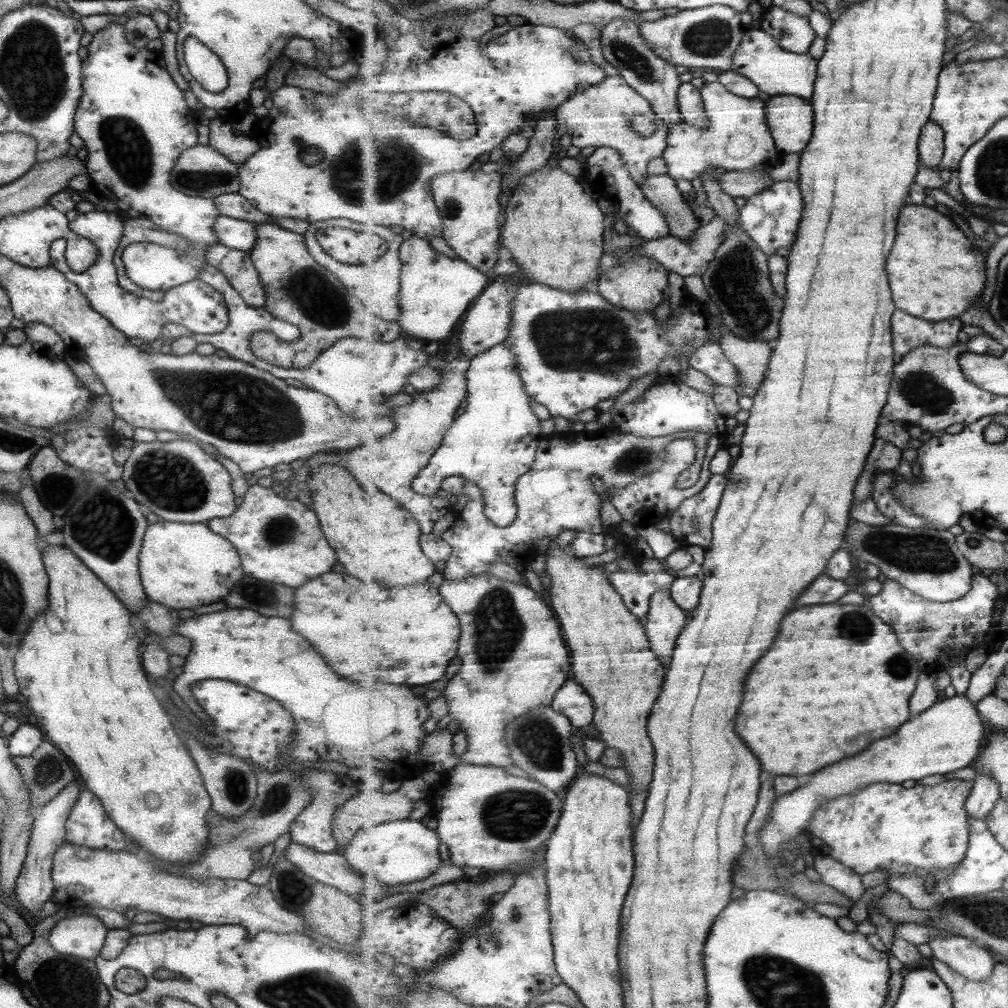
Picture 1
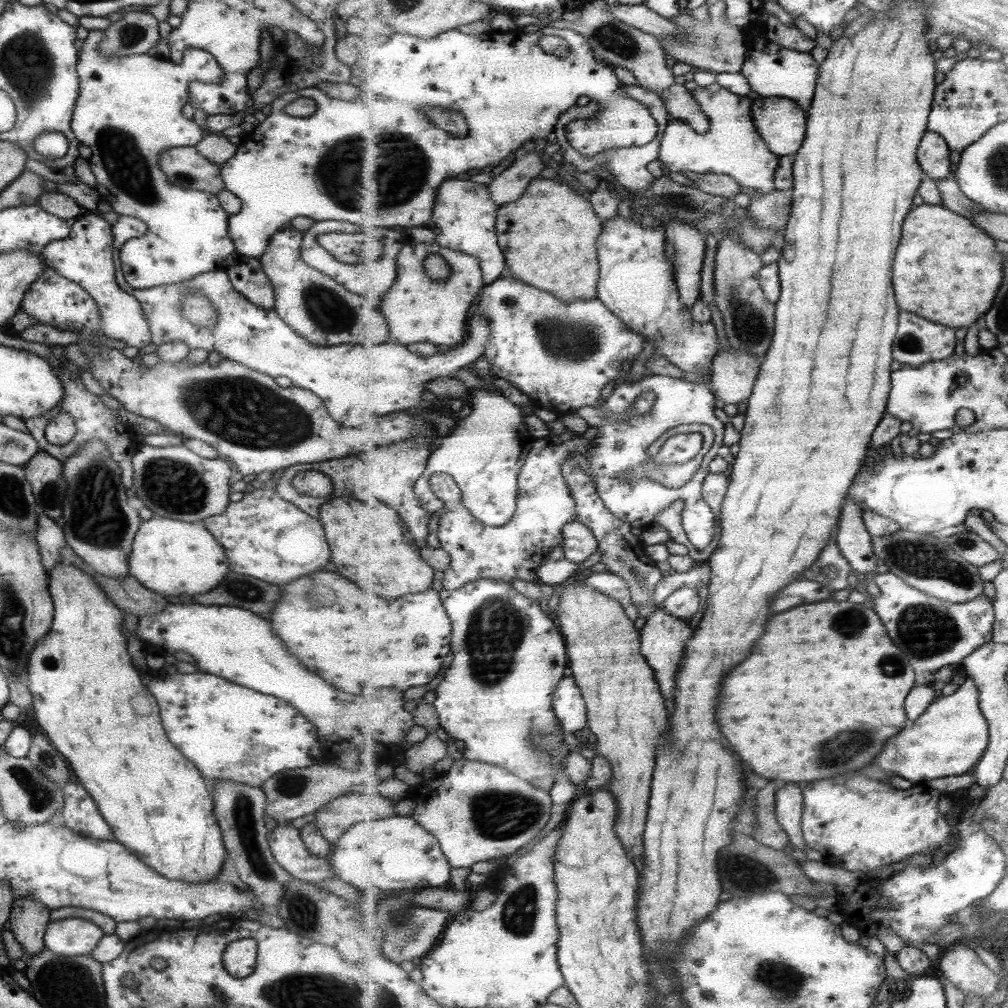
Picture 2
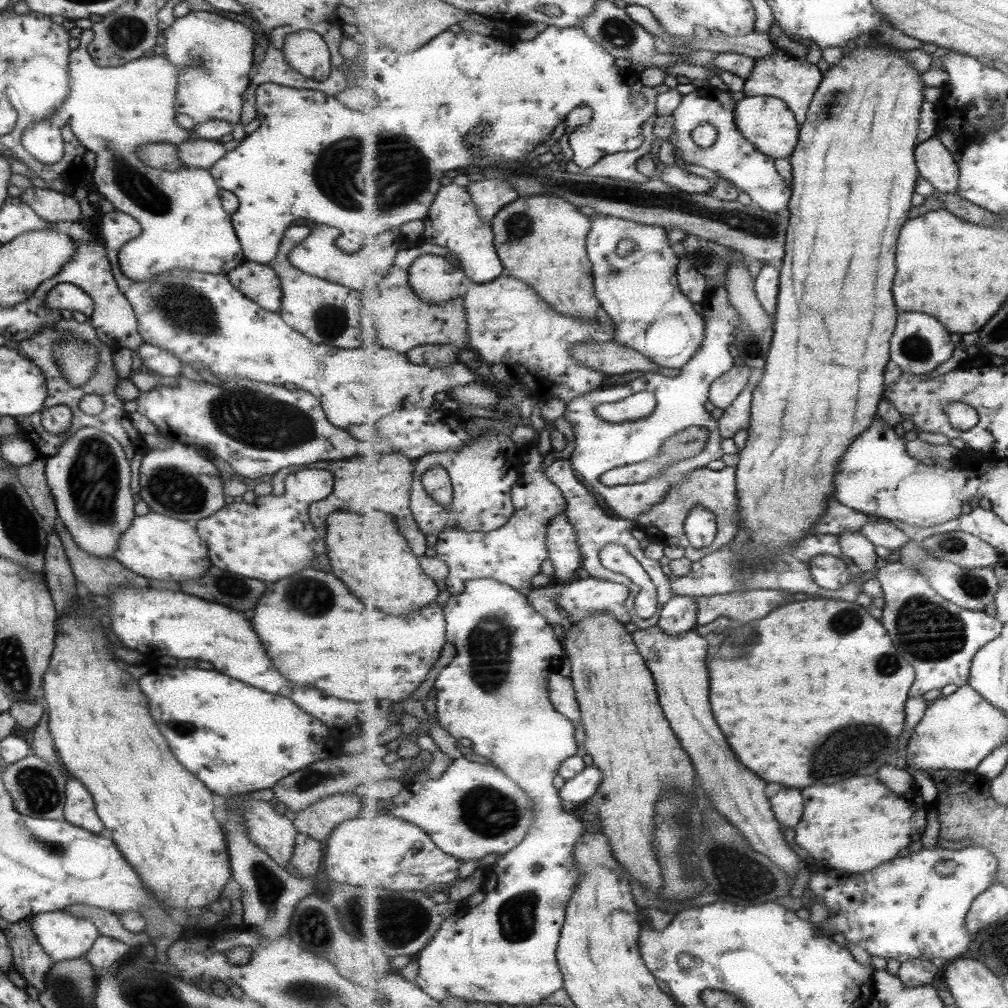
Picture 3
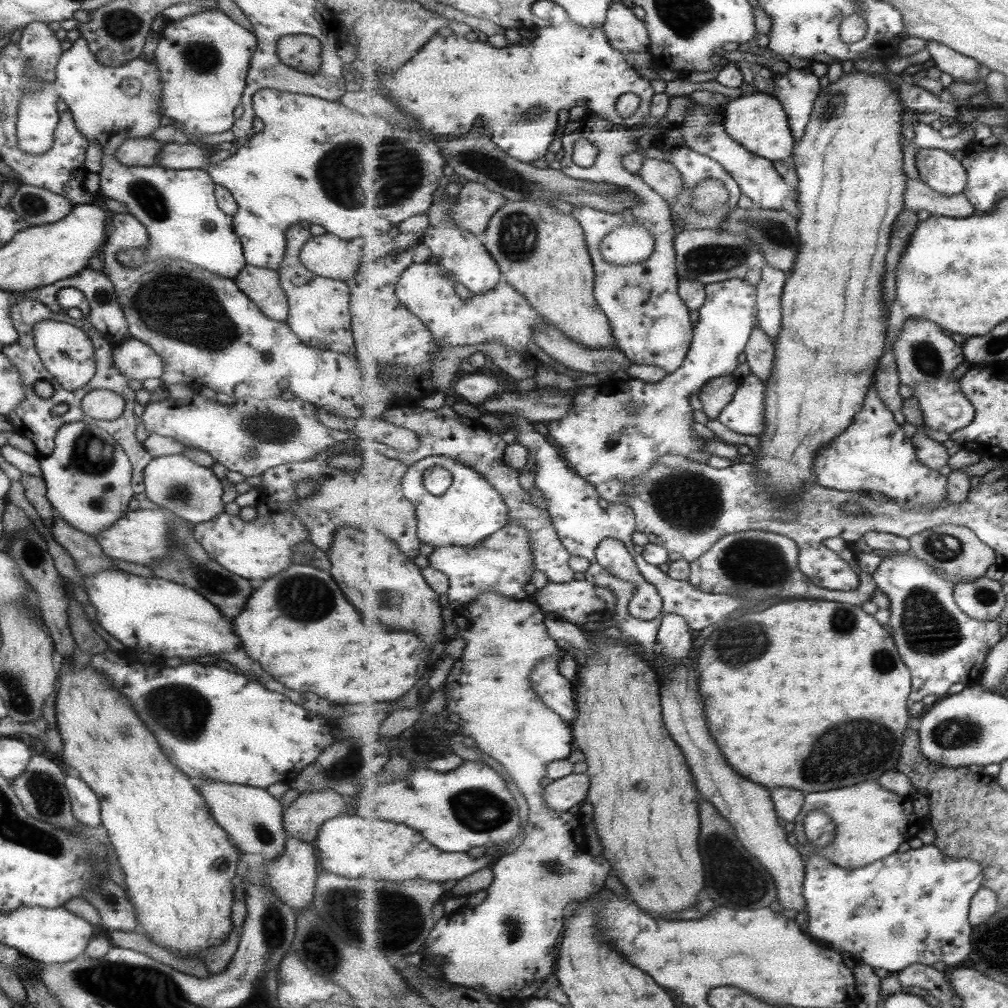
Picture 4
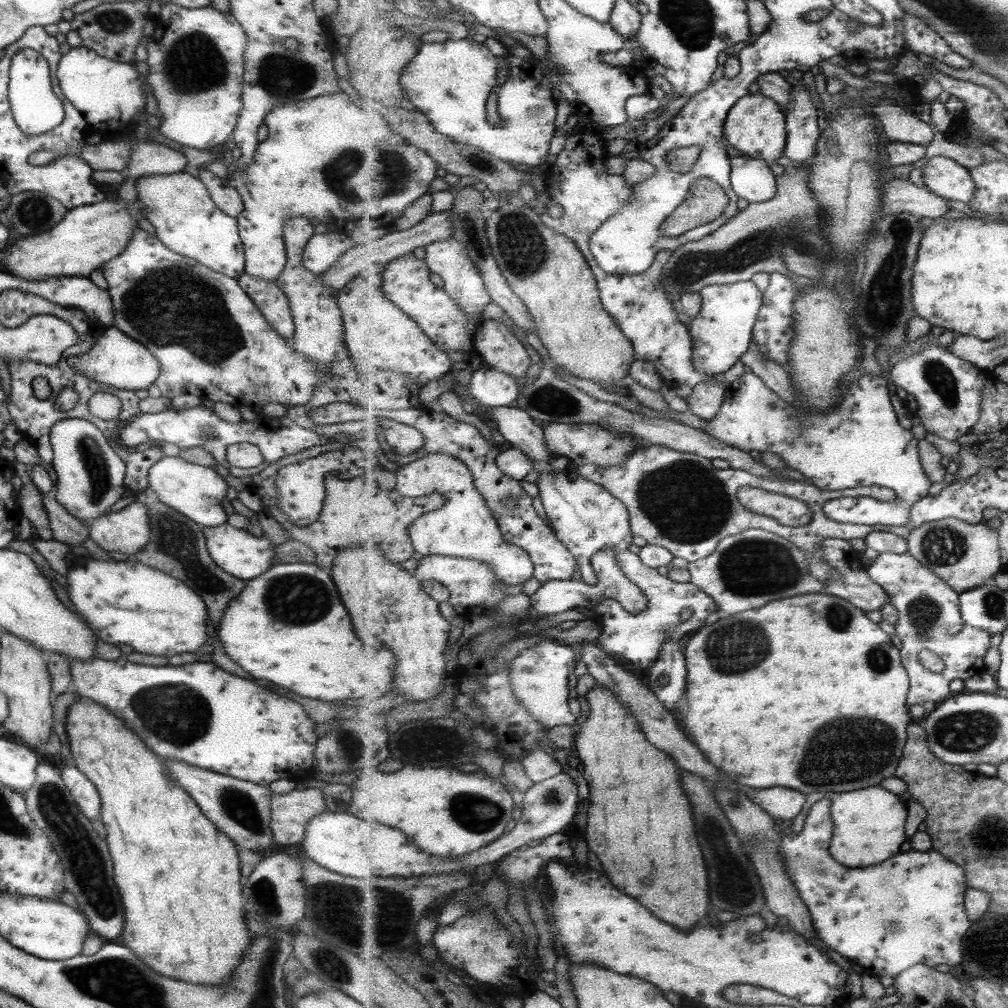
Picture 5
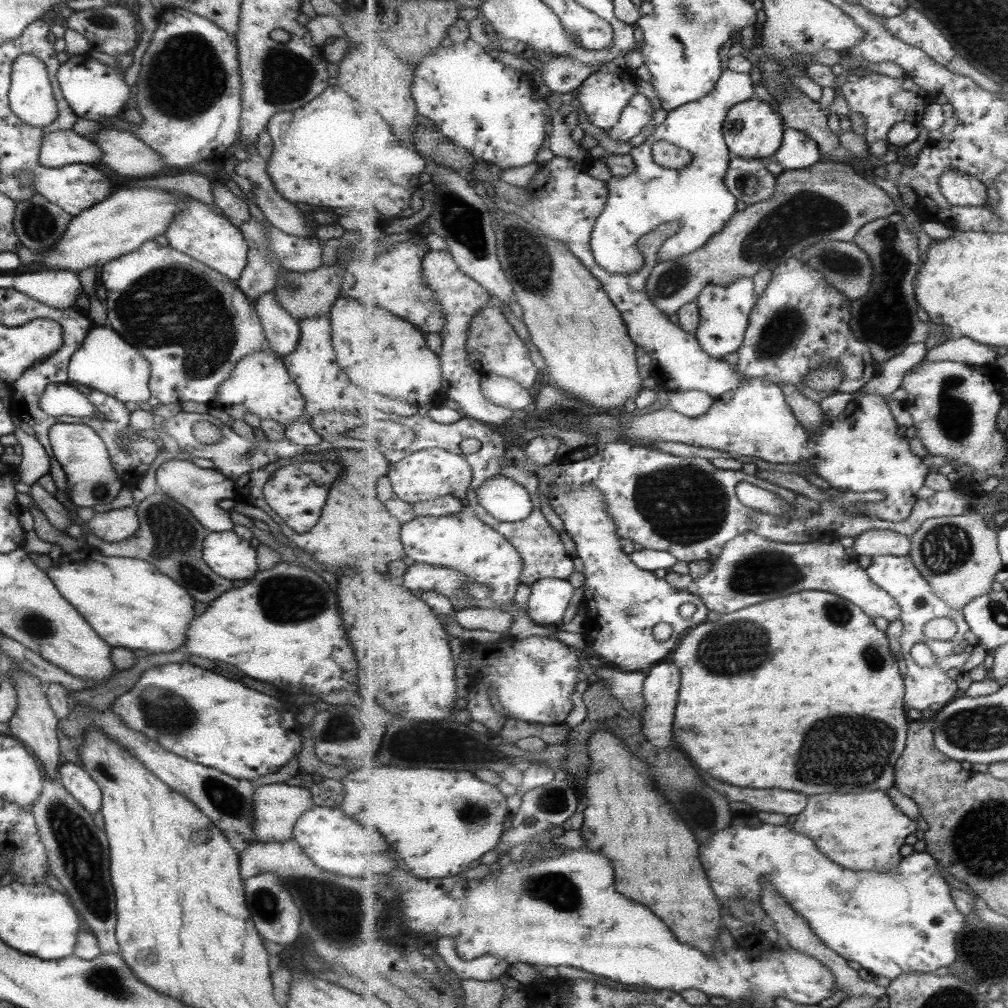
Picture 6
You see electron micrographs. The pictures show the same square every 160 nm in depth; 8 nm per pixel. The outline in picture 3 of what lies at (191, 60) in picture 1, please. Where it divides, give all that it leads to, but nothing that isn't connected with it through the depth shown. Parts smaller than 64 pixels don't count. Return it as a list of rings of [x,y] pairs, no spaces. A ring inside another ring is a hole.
[[[83,29],[78,46],[70,50],[68,56],[70,92],[47,122],[53,128],[61,128],[63,124],[69,124],[77,142],[95,154],[95,167],[90,172],[95,190],[105,200],[109,200],[115,211],[132,216],[140,224],[141,232],[119,249],[117,258],[120,271],[123,276],[135,282],[152,279],[172,268],[226,275],[244,261],[244,256],[233,230],[230,215],[223,210],[218,195],[220,188],[215,184],[213,177],[207,170],[185,166],[178,171],[160,171],[159,168],[151,168],[143,164],[136,155],[137,149],[143,145],[179,144],[189,141],[187,129],[175,123],[176,112],[173,110],[180,70],[159,55],[137,58],[115,68],[99,68],[93,64],[86,49],[93,35],[91,29]]]

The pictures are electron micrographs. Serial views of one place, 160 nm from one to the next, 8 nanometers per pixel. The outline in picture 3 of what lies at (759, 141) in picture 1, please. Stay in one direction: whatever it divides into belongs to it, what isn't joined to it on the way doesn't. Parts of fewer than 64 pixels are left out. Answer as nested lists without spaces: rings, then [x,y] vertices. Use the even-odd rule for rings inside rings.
[[[705,83],[696,88],[695,92],[683,97],[681,104],[672,114],[676,120],[677,133],[671,141],[674,152],[685,163],[704,166],[730,180],[763,210],[772,213],[789,210],[792,187],[779,174],[775,159],[751,144],[739,130],[735,116],[736,100],[731,97],[731,93],[729,90],[715,89]],[[702,124],[712,124],[717,129],[718,138],[713,147],[699,147],[699,144],[694,142],[692,132]]]

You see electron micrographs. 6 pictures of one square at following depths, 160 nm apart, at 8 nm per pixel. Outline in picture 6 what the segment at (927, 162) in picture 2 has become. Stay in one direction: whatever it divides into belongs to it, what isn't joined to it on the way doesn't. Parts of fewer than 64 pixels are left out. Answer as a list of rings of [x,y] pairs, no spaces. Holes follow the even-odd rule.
[[[950,168],[942,174],[941,191],[951,204],[983,207],[988,205],[988,186],[968,172]]]

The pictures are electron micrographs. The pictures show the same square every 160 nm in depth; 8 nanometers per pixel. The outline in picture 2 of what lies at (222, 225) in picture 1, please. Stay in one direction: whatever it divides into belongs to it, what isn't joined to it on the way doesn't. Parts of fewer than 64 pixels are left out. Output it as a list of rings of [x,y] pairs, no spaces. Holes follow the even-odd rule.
[[[547,26],[539,32],[523,34],[521,38],[515,38],[512,31],[498,32],[490,28],[481,33],[481,36],[453,29],[429,40],[395,32],[380,36],[375,41],[353,45],[348,48],[348,52],[357,66],[366,58],[387,58],[387,74],[391,74],[391,100],[383,100],[377,96],[367,97],[361,91],[353,100],[344,101],[327,96],[316,86],[285,92],[270,102],[270,114],[264,121],[251,133],[242,136],[235,154],[219,165],[224,189],[240,200],[240,211],[228,215],[227,219],[228,237],[234,250],[240,255],[258,259],[263,254],[269,237],[287,227],[289,220],[295,216],[305,216],[315,222],[338,220],[357,226],[396,229],[426,226],[434,216],[436,196],[444,180],[453,179],[471,168],[487,171],[501,164],[504,157],[513,153],[519,155],[525,142],[549,136],[553,132],[553,126],[559,122],[559,117],[579,104],[579,96],[587,96],[588,101],[600,102],[600,111],[594,116],[595,120],[573,121],[567,128],[570,144],[586,157],[595,156],[610,148],[647,146],[658,134],[658,122],[653,118],[650,108],[628,96],[622,88],[623,83],[613,72],[614,66],[597,62],[596,52],[591,48],[587,37],[570,28]],[[545,34],[563,36],[571,44],[569,55],[559,58],[547,54],[539,46],[539,38]],[[299,96],[311,98],[315,102],[313,116],[297,118],[283,111],[287,104]],[[430,106],[459,111],[468,122],[469,134],[465,138],[457,138],[447,130],[437,128],[422,111]],[[335,128],[337,138],[333,140],[331,132],[335,132]],[[377,146],[383,150],[381,156],[377,156]],[[359,180],[377,180],[375,184],[379,188],[379,198],[359,198]],[[329,194],[333,194],[335,198],[331,198]],[[331,202],[343,212],[335,212]]]

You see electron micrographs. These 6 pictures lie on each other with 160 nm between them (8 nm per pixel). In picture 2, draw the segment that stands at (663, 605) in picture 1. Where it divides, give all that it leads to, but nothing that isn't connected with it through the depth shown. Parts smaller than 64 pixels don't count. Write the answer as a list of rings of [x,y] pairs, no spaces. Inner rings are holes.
[[[661,606],[640,628],[640,632],[642,633],[643,656],[647,657],[648,663],[654,668],[663,696],[667,698],[667,704],[672,707],[677,700],[677,676],[681,671],[682,660],[686,656],[686,646],[694,636],[693,627],[690,627],[688,622],[675,618]]]

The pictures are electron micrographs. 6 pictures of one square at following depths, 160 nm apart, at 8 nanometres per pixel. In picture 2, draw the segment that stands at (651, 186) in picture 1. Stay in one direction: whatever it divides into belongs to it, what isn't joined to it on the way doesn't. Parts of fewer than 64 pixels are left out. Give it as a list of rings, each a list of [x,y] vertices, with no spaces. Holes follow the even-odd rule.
[[[673,217],[667,227],[668,242],[675,248],[673,258],[682,303],[693,306],[701,298],[701,268],[705,260],[705,240],[698,228]]]

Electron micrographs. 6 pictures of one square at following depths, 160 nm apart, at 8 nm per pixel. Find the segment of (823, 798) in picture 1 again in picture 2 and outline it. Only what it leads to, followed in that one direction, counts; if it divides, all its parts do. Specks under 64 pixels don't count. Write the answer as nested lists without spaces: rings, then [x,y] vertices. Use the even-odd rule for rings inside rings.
[[[969,675],[965,684],[954,693],[933,701],[917,724],[913,722],[913,726],[899,732],[899,736],[887,744],[885,752],[875,758],[875,764],[879,764],[889,776],[903,776],[911,782],[917,782],[917,776],[919,780],[931,780],[972,773],[990,743],[990,724],[983,714],[979,698],[979,687]]]

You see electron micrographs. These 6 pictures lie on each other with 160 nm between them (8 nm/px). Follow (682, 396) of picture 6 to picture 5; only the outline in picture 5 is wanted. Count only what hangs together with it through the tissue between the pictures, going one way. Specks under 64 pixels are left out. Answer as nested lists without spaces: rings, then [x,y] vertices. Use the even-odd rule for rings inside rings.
[[[699,384],[687,398],[687,408],[693,414],[705,421],[715,419],[719,409],[726,400],[727,385]]]

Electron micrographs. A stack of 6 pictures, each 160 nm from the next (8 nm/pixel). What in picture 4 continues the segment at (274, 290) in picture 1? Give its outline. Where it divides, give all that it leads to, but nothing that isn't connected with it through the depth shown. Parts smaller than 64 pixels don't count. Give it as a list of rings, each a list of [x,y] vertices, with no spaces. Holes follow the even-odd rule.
[[[292,225],[284,232],[284,253],[276,270],[289,310],[284,322],[301,344],[355,358],[350,327],[348,286],[340,280],[317,277],[299,262],[299,251],[309,237],[309,231],[300,225]]]

